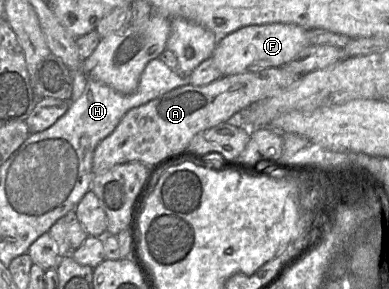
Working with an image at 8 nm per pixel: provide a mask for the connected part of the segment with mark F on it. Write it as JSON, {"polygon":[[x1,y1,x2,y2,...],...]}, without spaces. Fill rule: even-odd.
{"polygon":[[285,23,249,25,219,39,211,58,220,73,229,76,250,70,283,67,307,45,309,45,307,30,298,25]]}

